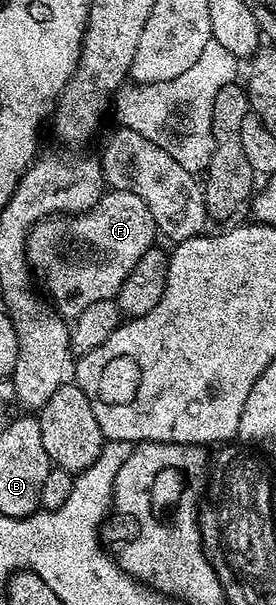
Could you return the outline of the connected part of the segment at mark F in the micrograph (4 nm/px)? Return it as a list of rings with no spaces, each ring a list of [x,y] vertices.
[[[119,189],[107,190],[99,199],[98,208],[82,214],[56,214],[37,222],[27,237],[27,259],[38,281],[40,278],[51,291],[49,300],[55,311],[64,318],[74,318],[81,314],[81,310],[93,306],[93,302],[115,300],[121,290],[121,282],[125,282],[133,266],[141,262],[141,254],[153,247],[155,238],[157,229],[146,203],[137,194]]]

